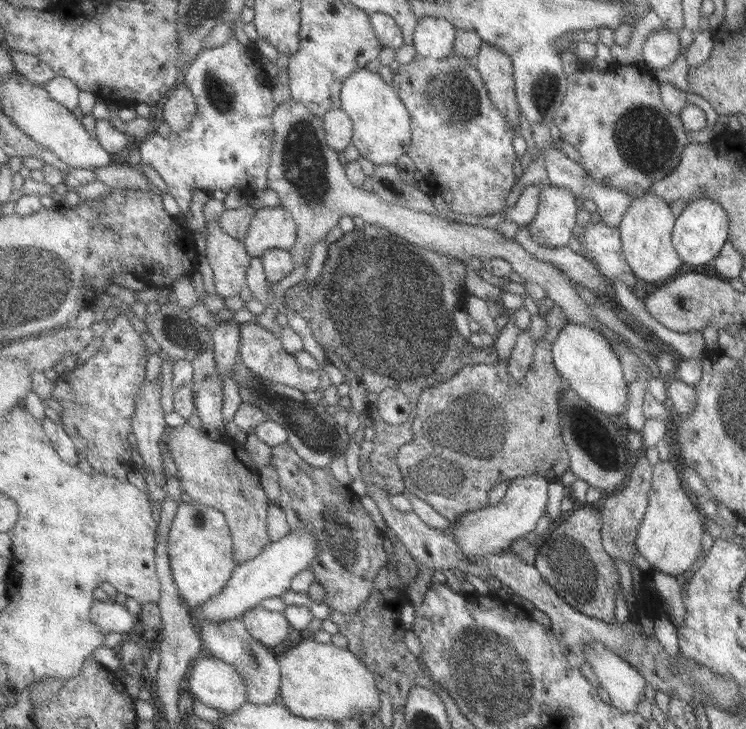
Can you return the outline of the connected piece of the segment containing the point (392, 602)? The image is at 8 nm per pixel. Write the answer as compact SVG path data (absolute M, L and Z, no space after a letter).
M388 532L384 535L391 541L397 571L393 573L389 565L383 568L378 580L375 581L375 590L371 593L370 600L357 613L350 615L330 609L329 618L339 626L340 634L348 641L348 649L373 671L378 689L391 696L394 712L397 712L406 706L412 688L422 686L435 691L438 684L429 676L421 658L409 652L409 648L403 642L407 629L401 622L401 606L411 604L407 590L409 584L419 576L419 565L394 533Z

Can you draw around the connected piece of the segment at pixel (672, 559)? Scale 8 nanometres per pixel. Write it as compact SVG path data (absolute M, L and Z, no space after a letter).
M661 461L653 465L647 506L643 518L636 530L634 547L639 555L649 563L653 572L677 576L686 574L695 558L703 551L700 547L704 532L703 514L693 496L683 490L679 474L675 470L675 461Z

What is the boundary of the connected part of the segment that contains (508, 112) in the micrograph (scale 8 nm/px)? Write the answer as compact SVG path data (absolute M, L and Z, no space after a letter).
M483 42L472 61L475 70L479 71L483 82L486 83L491 102L506 116L507 122L517 133L520 112L515 104L512 64L509 57Z

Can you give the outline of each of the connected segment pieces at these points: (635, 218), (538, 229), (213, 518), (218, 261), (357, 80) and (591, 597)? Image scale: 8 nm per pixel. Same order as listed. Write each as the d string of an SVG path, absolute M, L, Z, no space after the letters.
M645 191L634 196L627 210L623 212L617 226L620 248L624 262L635 279L659 284L661 281L672 279L675 270L682 265L671 245L671 229L675 216L669 211L669 205L670 203L663 202L663 199Z
M541 183L534 219L523 227L535 245L543 249L566 246L574 237L571 229L576 225L576 212L575 196L571 191Z
M195 501L181 502L169 535L169 558L175 584L185 602L196 610L211 601L211 598L218 597L238 568L230 525L223 511Z
M219 220L209 221L207 228L207 258L214 274L215 291L219 297L223 299L239 298L243 301L251 301L253 299L250 287L248 286L246 277L252 257L246 250L245 243L239 239L227 234L221 226Z
M365 68L353 73L343 81L342 109L354 122L352 144L359 150L359 156L376 165L395 165L399 156L407 154L414 140L410 111L394 86L387 84L381 74Z
M585 505L538 541L535 570L544 582L573 610L611 624L614 622L614 594L619 589L619 574L600 542L600 514L597 507Z

